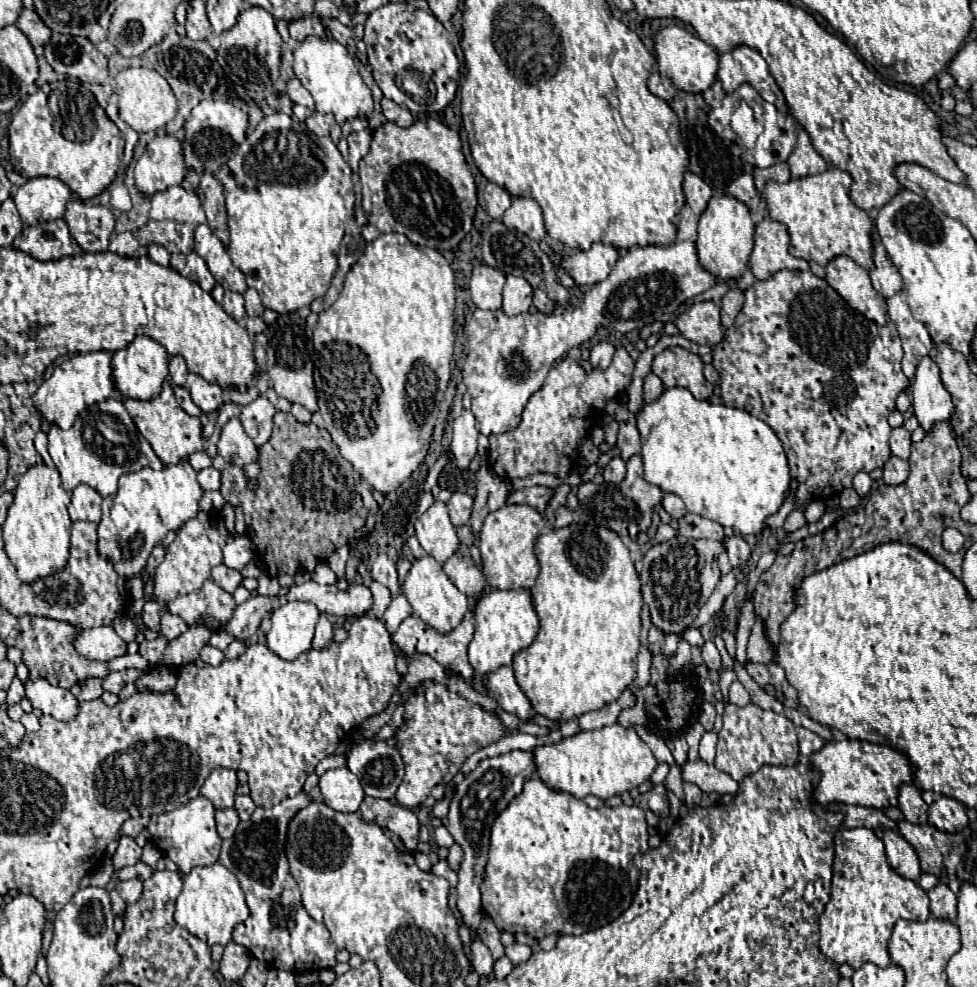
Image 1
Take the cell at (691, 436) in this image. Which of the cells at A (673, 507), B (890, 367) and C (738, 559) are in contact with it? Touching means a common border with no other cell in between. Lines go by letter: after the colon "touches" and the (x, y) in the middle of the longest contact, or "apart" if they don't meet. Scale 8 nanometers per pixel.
A: touches (679, 498)
B: touches (770, 427)
C: touches (738, 534)

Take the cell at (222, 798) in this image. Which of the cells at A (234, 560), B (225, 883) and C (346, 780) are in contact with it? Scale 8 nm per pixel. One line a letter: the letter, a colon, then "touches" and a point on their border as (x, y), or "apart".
A: apart
B: apart
C: apart

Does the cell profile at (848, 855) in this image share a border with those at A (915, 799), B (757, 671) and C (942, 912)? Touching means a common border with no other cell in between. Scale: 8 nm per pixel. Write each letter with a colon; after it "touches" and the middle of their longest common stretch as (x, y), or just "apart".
A: apart
B: apart
C: touches (928, 903)

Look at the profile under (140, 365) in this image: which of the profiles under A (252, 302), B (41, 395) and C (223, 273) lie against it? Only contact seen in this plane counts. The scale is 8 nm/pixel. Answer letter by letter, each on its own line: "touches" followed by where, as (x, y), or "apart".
A: apart
B: touches (112, 374)
C: apart

